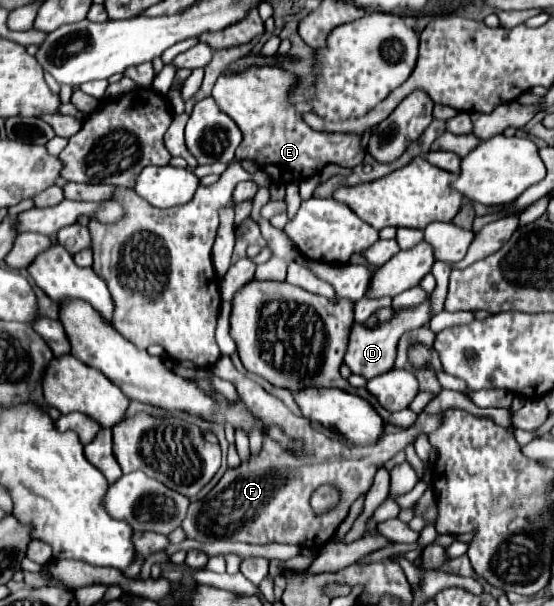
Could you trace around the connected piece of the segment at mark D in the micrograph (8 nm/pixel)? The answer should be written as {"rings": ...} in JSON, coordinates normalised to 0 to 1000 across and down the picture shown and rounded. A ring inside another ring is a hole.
{"rings":[[[776,495],[758,502],[751,512],[729,512],[729,515],[715,515],[708,531],[697,535],[682,535],[682,541],[657,541],[653,535],[639,535],[635,548],[632,548],[632,564],[628,564],[628,578],[621,587],[621,597],[628,601],[628,607],[635,611],[635,617],[650,617],[661,627],[671,627],[675,620],[686,620],[693,614],[700,614],[711,604],[711,591],[715,591],[715,568],[718,558],[744,541],[758,541],[776,528]]]}

